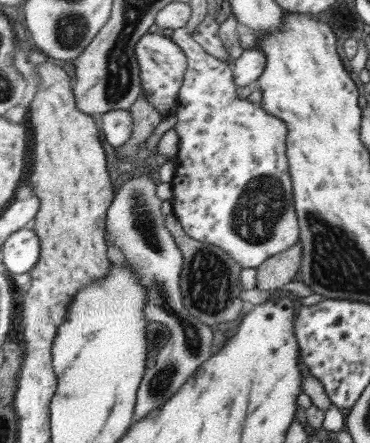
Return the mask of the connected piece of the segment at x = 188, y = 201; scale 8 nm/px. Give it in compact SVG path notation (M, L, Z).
M183 27L173 31L172 39L184 49L188 56L189 66L185 75L183 86L180 90L179 104L177 108L177 122L174 125L181 137L180 151L175 162L175 177L171 181L173 196L171 199L173 211L185 228L189 237L195 238L203 243L211 243L221 247L229 253L234 260L237 260L243 269L258 269L273 256L289 250L295 243L300 241L300 221L296 212L296 204L293 198L292 168L289 167L287 152L287 136L289 127L285 121L270 113L261 103L253 103L251 100L239 98L237 94L236 76L233 75L233 65L229 62L219 60L212 53L209 53L201 46L194 36L189 34L189 29Z

